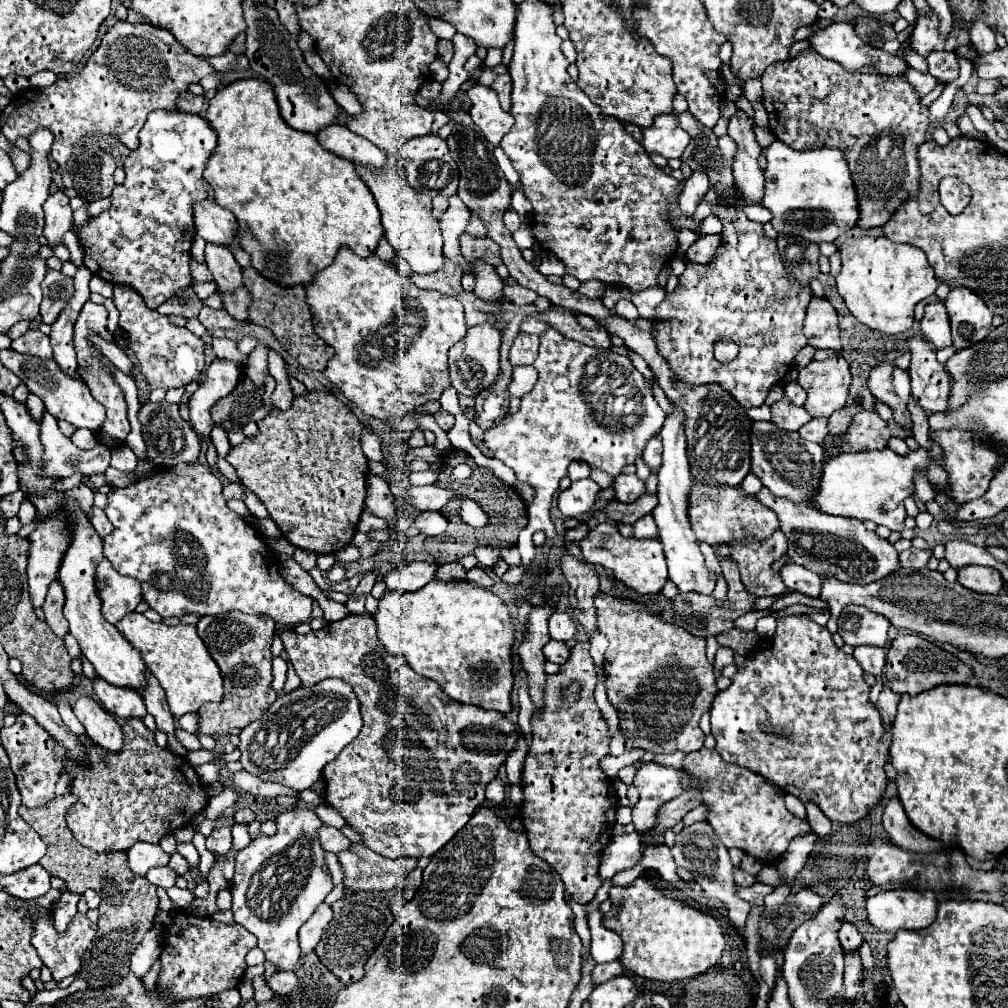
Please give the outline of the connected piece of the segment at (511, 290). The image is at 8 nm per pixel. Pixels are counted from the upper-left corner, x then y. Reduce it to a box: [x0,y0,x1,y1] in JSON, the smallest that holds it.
[503,284,537,306]

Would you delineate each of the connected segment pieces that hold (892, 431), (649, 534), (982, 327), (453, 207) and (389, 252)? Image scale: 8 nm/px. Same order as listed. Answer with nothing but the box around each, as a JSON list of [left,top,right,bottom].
[[825,410,913,456],[633,516,659,540],[945,288,993,350],[439,196,471,272],[375,238,395,262]]

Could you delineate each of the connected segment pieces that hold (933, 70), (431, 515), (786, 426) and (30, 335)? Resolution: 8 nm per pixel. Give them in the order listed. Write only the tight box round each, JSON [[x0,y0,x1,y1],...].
[[927,52,959,82],[415,512,447,536],[771,398,811,432],[11,328,53,358]]

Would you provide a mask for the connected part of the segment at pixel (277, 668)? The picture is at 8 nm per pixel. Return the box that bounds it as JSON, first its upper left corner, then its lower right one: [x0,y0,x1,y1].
[271,656,287,696]

